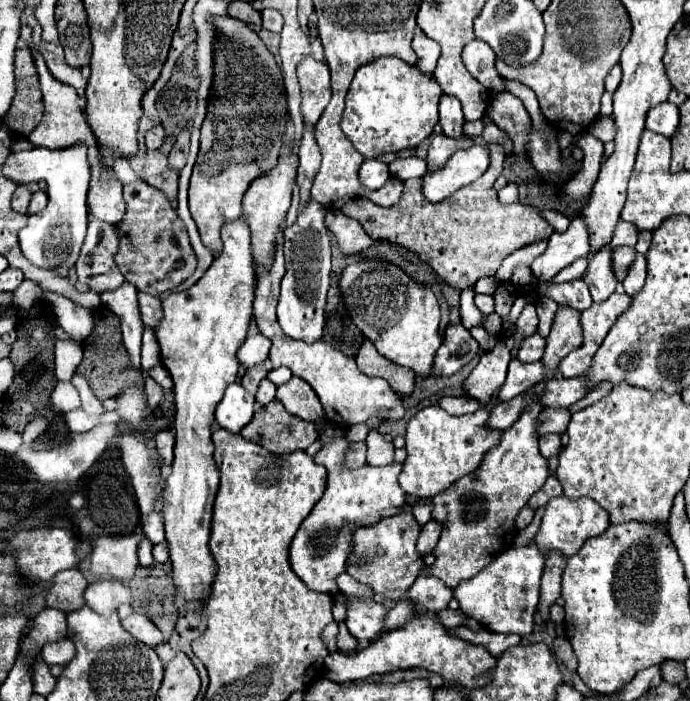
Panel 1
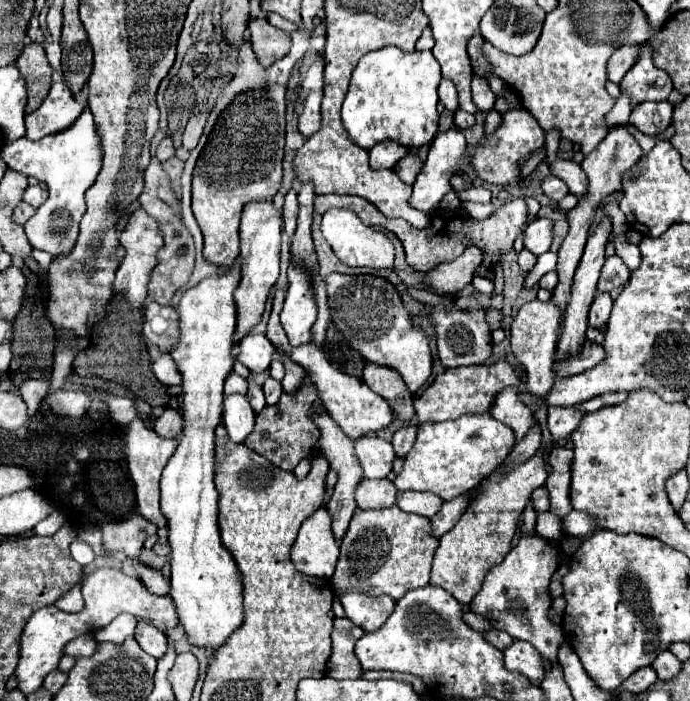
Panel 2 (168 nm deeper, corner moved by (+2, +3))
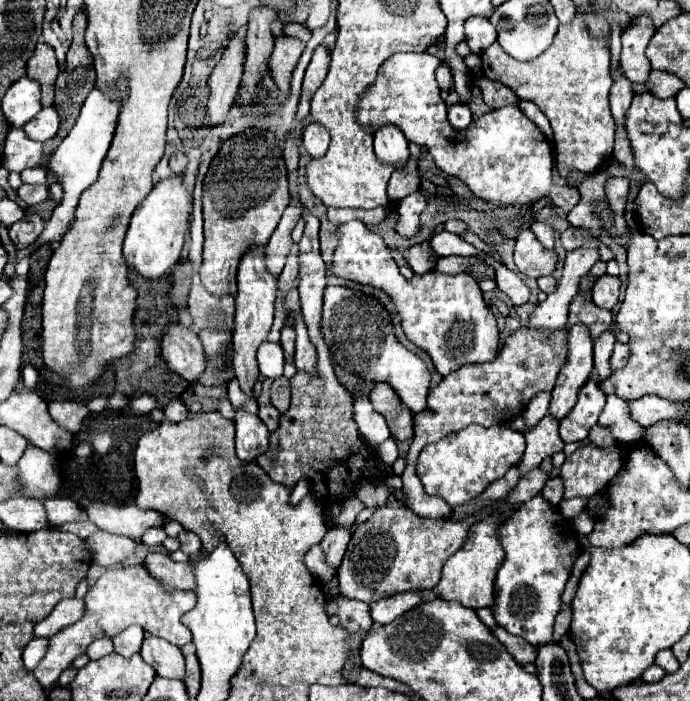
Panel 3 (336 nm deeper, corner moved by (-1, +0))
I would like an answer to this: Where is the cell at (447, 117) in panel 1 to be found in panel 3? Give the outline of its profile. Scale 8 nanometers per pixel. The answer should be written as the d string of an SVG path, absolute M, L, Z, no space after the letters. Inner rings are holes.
M442 62L440 68L436 70L436 80L438 80L438 86L442 90L450 90L452 88L452 74L450 74L450 68Z

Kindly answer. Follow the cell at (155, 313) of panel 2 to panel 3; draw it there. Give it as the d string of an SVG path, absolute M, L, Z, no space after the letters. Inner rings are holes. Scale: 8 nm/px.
M170 322L160 344L162 358L172 372L188 382L194 382L204 372L204 348L192 328L182 326L180 322Z

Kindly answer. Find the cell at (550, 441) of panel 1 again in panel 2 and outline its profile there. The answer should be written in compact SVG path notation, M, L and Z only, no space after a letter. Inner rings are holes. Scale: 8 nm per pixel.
M579 405L575 407L549 407L549 431L553 435L553 439L563 439L569 437L581 423L585 411L579 409Z

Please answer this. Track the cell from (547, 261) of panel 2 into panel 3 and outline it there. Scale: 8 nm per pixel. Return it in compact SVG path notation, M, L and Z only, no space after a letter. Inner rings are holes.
M494 264L494 268L496 268L496 284L498 284L498 288L500 288L504 294L510 296L512 304L514 304L514 306L526 304L528 298L530 298L528 286L526 286L516 274L512 274L506 266Z

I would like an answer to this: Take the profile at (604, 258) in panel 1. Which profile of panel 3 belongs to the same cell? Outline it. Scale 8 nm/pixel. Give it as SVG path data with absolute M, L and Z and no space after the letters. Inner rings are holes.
M604 330L604 334L600 334L600 338L594 340L594 368L600 376L600 380L604 380L612 374L612 370L608 366L608 358L612 354L614 342L616 342L616 338L614 338L612 330Z

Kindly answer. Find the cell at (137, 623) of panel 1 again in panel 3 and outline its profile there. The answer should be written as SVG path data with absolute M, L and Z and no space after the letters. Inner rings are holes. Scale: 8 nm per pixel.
M148 634L142 642L140 654L156 670L158 676L184 680L184 656L180 648L176 648L168 640Z

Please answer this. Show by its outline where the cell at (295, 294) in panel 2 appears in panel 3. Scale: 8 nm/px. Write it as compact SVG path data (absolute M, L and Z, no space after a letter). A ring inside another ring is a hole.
M300 312L294 314L294 330L296 330L296 356L294 356L294 364L298 370L306 370L308 374L314 374L314 366L316 366L316 348L312 346L310 338L308 338L308 328L304 322L304 316Z

